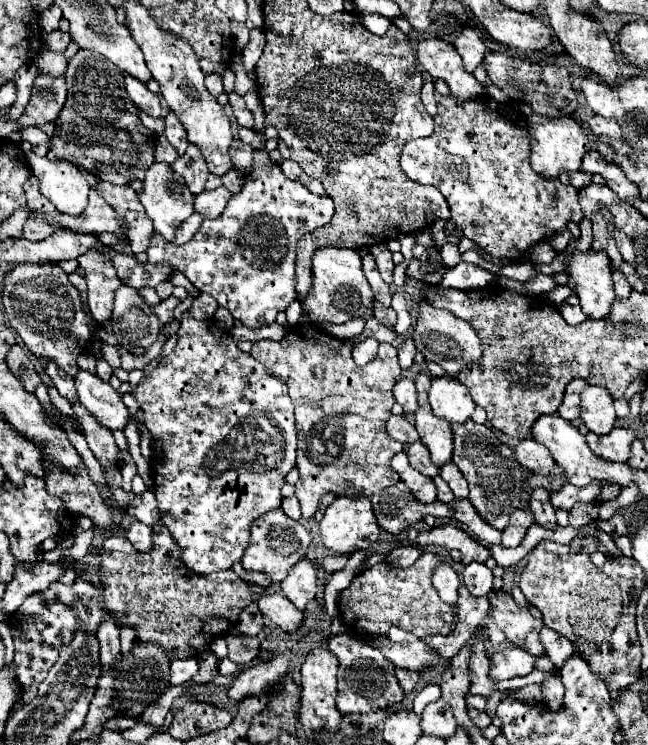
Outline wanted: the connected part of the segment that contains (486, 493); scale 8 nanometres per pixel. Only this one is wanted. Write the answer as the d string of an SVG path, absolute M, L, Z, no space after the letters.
M467 420L463 424L451 424L451 430L453 430L451 462L461 470L461 474L469 482L469 500L473 502L477 512L483 516L483 520L487 520L487 524L491 524L497 530L503 530L507 526L507 522L509 522L509 516L517 508L527 506L527 490L525 490L527 474L525 474L525 468L515 460L513 450L507 444L503 444L489 426L475 424L473 420Z

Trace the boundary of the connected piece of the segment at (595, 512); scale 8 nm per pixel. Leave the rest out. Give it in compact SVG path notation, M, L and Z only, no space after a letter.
M591 502L591 504L575 504L571 510L569 510L569 524L571 526L585 526L593 520L599 518L599 504L597 502Z

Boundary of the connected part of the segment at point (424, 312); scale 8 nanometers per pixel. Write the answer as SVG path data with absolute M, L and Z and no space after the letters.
M429 302L417 304L417 318L415 318L411 338L417 346L417 352L421 352L425 356L425 360L431 360L431 362L439 364L441 368L445 368L445 372L449 376L457 376L457 372L461 372L465 368L465 364L471 364L471 360L479 360L479 356L481 356L479 336L475 334L471 324L457 318L449 310L439 310L439 308L431 306Z

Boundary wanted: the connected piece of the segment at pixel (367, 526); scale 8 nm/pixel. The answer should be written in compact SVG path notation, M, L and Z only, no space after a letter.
M337 494L335 500L327 506L325 516L319 524L323 544L335 554L353 554L357 550L367 550L373 542L379 540L379 524L375 524L375 514L369 498L349 498L347 494Z

